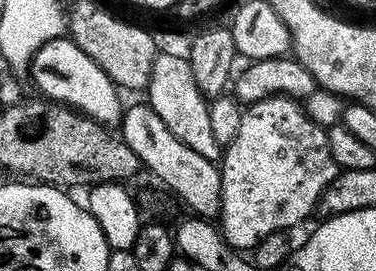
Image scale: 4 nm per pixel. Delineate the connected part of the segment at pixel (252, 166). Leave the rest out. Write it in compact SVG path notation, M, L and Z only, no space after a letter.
M270 97L242 110L240 130L221 153L221 207L217 218L224 240L238 251L254 250L265 235L291 231L312 212L330 183L341 172L329 153L327 129L319 126L293 97Z

